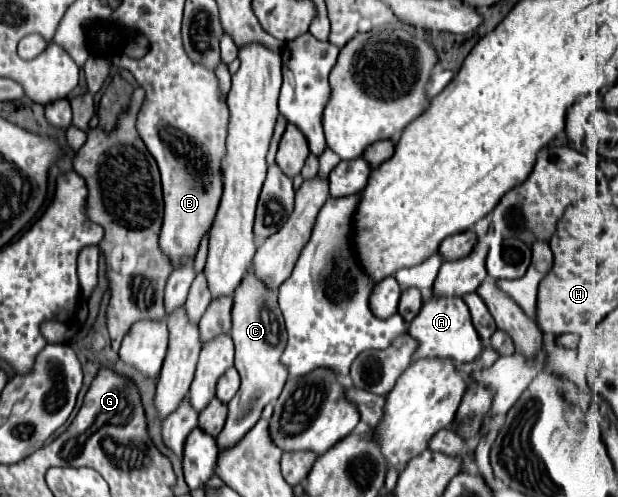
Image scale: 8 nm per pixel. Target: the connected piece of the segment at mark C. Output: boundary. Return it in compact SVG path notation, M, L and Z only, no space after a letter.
M253 268L247 270L245 280L241 280L237 292L233 292L231 320L231 336L235 342L235 368L241 376L241 388L229 402L227 422L217 438L219 448L229 448L237 444L237 440L241 440L245 432L249 432L257 424L263 408L281 394L283 384L289 376L289 372L285 372L285 366L281 364L281 352L285 350L287 336L277 304L277 292L269 292L265 284L257 284L257 280L253 280Z

